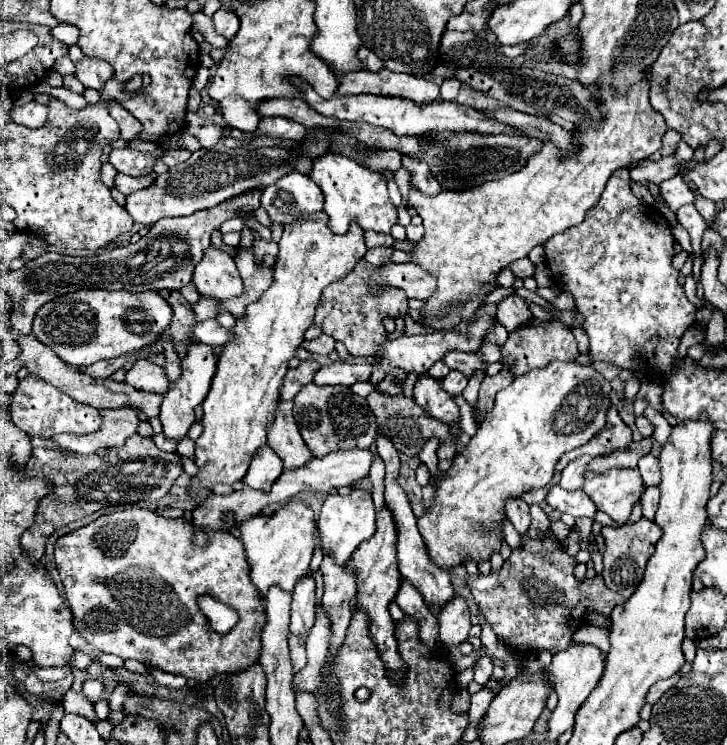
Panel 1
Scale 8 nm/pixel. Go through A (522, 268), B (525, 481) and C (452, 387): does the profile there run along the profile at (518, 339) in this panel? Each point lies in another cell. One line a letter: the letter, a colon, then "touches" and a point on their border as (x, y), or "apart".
A: apart
B: touches (546, 366)
C: apart

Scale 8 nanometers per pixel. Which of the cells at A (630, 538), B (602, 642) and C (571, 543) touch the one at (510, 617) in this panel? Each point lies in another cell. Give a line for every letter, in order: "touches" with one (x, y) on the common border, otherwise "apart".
A: touches (612, 589)
B: touches (574, 632)
C: touches (566, 551)

